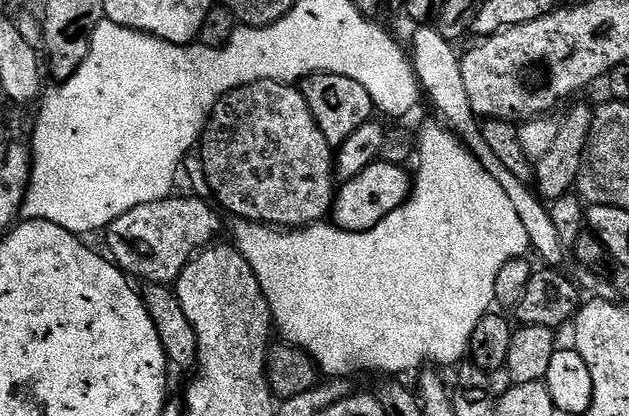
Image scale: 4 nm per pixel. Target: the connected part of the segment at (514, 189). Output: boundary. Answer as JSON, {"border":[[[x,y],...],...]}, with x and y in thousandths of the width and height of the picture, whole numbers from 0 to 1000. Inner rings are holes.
{"border":[[[674,58],[655,91],[652,108],[652,137],[655,159],[661,168],[661,188],[668,197],[668,214],[684,243],[693,252],[693,264],[701,274],[704,291],[723,317],[725,327],[742,351],[747,368],[765,389],[766,404],[798,442],[798,462],[811,478],[811,493],[830,529],[830,548],[836,548],[841,594],[860,620],[863,637],[871,644],[895,642],[898,584],[892,582],[887,567],[887,548],[881,548],[878,507],[860,481],[851,454],[841,440],[824,433],[817,413],[809,413],[792,385],[792,373],[773,346],[773,327],[766,327],[765,286],[750,264],[747,231],[741,231],[741,192],[738,190],[738,161],[733,132],[725,130],[727,115],[717,99],[704,91],[693,67]]]}

